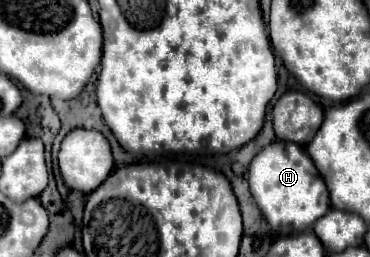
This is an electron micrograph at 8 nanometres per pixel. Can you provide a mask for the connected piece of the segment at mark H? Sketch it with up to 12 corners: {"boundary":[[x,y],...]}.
{"boundary":[[300,144],[250,162],[254,202],[276,232],[304,232],[330,208]]}

